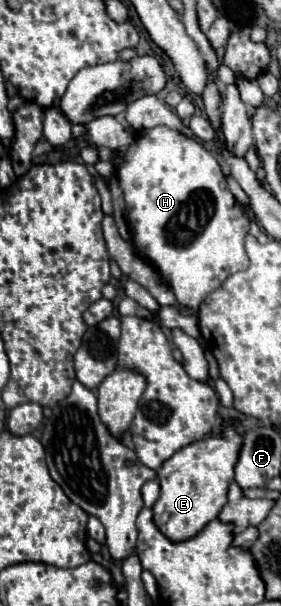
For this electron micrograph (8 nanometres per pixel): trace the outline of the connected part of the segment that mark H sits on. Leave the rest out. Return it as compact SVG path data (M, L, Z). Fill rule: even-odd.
M166 126L138 132L134 144L128 148L126 162L118 166L118 182L124 192L136 254L156 268L162 280L174 290L180 304L198 310L200 302L216 290L216 286L228 276L248 268L244 238L250 220L228 190L226 176L216 158L196 140Z

